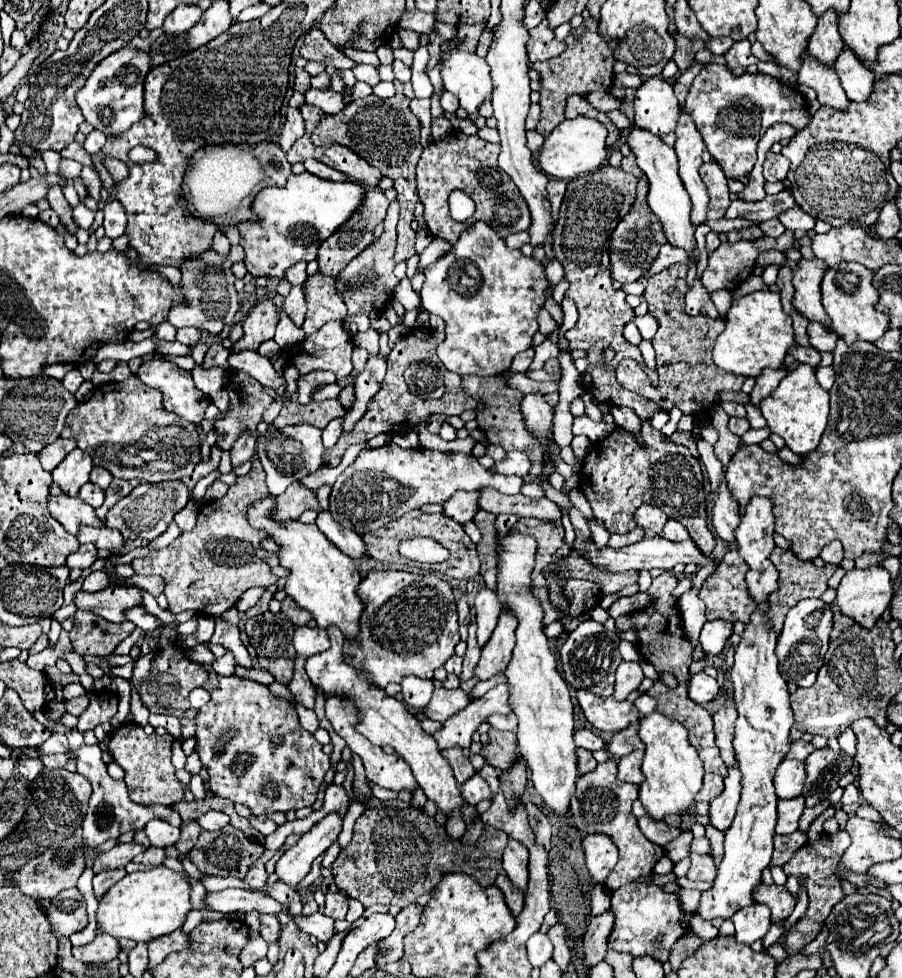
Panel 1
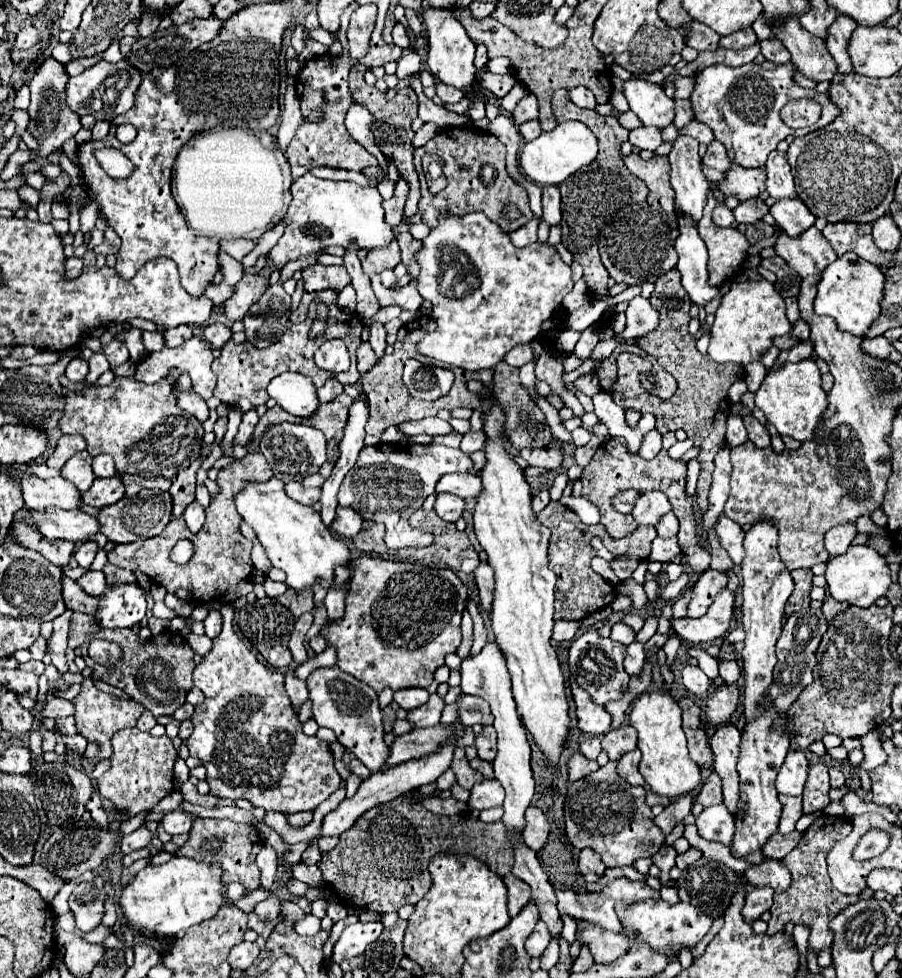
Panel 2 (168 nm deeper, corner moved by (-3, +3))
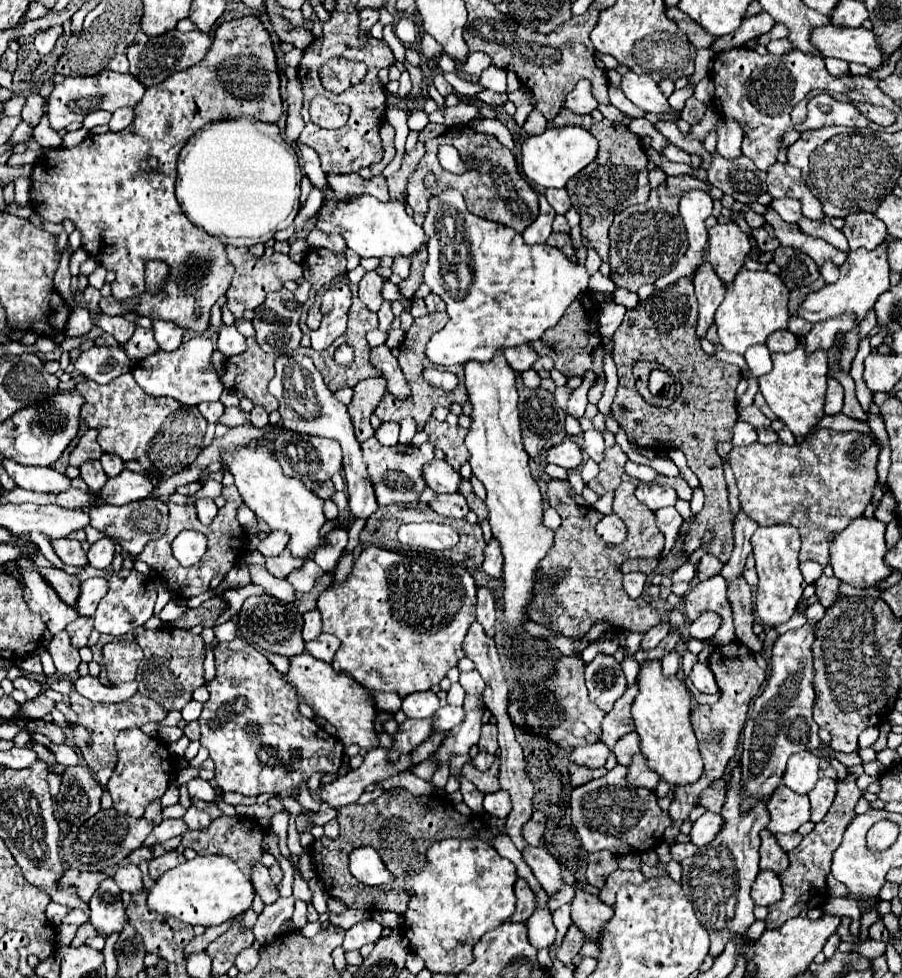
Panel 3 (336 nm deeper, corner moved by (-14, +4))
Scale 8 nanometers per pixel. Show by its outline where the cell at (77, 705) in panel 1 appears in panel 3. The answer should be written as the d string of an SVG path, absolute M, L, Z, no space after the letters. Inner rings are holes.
M39 694L33 700L27 700L21 706L21 714L25 718L43 718L45 714L51 714L55 710L55 700L49 700L45 694Z

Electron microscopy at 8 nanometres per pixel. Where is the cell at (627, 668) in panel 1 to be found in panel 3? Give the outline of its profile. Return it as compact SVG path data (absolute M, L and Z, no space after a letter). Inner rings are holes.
M661 622L659 626L653 626L645 636L643 636L643 640L641 640L641 650L651 650L651 648L655 648L667 634L669 634L669 624L667 622Z

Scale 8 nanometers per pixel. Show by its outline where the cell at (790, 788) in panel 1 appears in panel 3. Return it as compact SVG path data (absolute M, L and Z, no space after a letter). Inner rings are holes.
M799 752L793 754L787 762L783 784L797 794L809 794L815 782L819 780L819 756L815 752Z

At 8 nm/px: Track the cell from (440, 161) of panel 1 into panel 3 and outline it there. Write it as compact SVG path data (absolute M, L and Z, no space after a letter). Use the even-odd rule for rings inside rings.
M453 126L443 136L425 142L425 156L419 162L417 172L409 180L409 198L407 198L407 204L413 208L413 212L423 214L423 216L429 210L429 190L423 184L423 178L429 170L435 172L435 176L439 180L437 188L439 190L447 190L447 188L459 190L465 198L465 204L467 204L469 212L475 214L475 216L483 216L483 218L489 218L493 222L511 226L515 232L523 232L529 224L535 222L535 218L539 214L539 202L537 202L535 190L519 174L515 156L495 136L479 134L479 132L471 130L469 126ZM439 144L453 144L461 152L461 156L469 160L473 170L467 172L467 174L461 174L461 176L443 170L441 164L439 164L439 158L437 158L437 146ZM469 154L475 154L475 158L469 158Z

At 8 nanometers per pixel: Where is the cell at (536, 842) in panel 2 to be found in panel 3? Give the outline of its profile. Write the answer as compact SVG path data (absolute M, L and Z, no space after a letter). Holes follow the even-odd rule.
M533 812L533 818L523 826L523 836L531 846L541 846L547 832L547 816L543 812Z

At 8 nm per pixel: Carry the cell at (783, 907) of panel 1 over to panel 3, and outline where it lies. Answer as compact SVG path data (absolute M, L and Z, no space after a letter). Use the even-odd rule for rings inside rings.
M769 830L761 832L761 850L759 850L759 854L761 854L761 862L759 862L761 870L771 870L775 874L781 874L789 868L787 854L781 850L781 846L777 844L775 836Z

